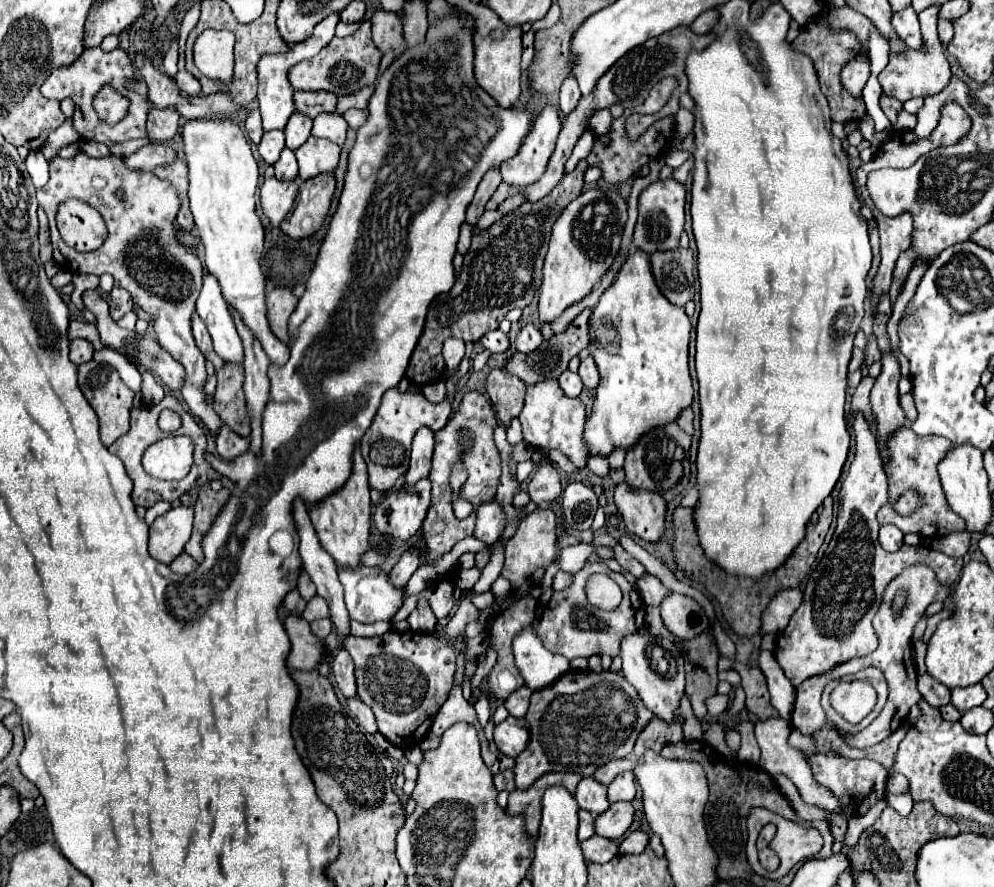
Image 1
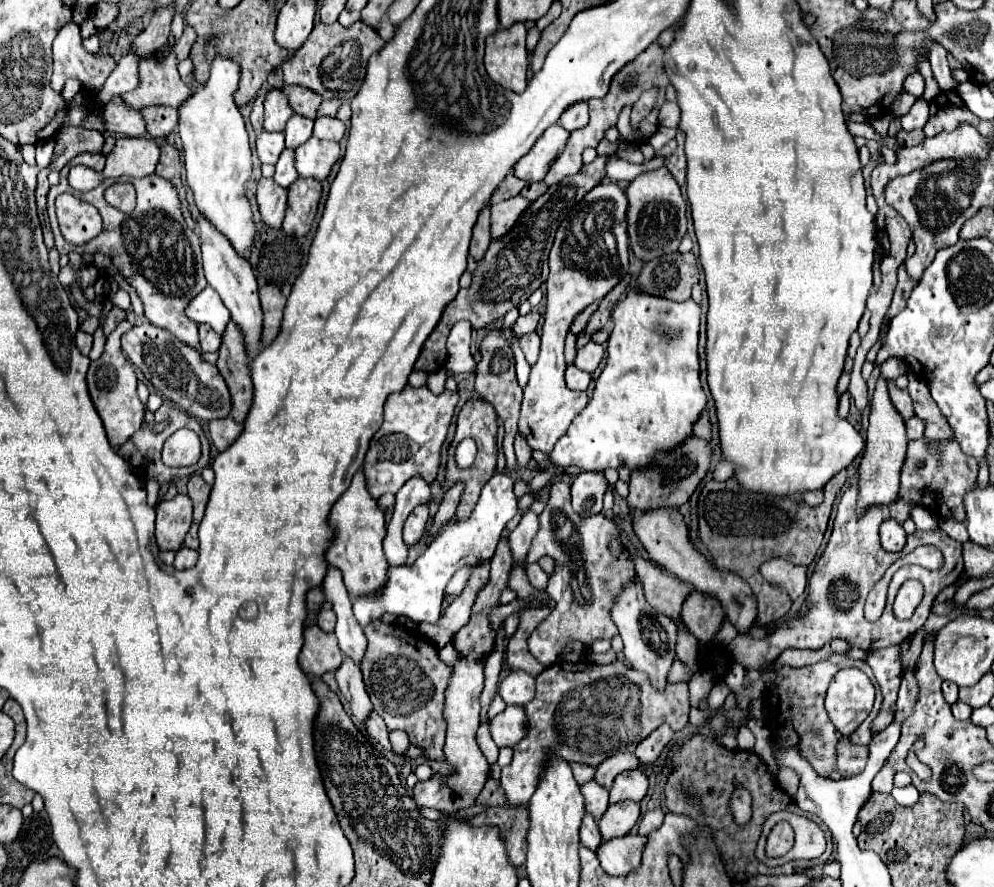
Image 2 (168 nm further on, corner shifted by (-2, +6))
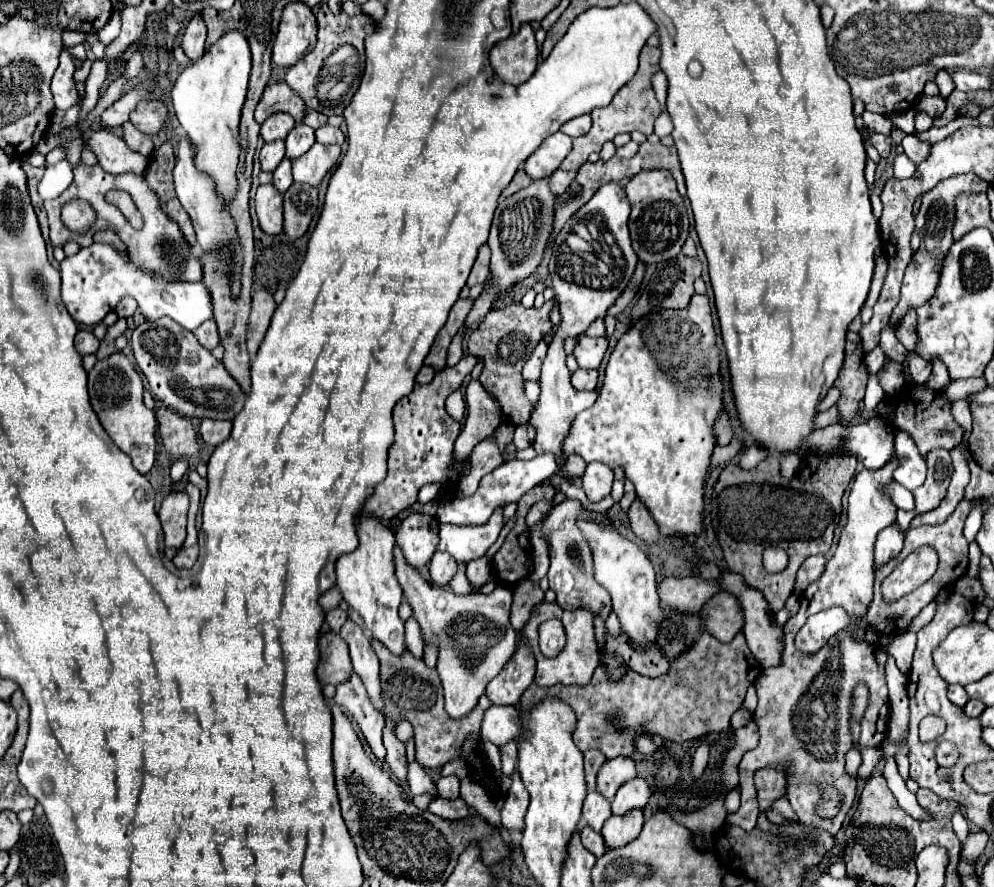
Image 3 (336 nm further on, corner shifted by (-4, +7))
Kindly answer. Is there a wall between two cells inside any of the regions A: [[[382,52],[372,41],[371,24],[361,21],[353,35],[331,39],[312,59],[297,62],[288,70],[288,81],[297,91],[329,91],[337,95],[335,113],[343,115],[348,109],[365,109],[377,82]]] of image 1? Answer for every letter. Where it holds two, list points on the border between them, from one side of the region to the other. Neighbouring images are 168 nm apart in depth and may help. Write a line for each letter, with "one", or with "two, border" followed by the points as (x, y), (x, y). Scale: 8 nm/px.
A: two, border (372, 86), (365, 86), (339, 98)

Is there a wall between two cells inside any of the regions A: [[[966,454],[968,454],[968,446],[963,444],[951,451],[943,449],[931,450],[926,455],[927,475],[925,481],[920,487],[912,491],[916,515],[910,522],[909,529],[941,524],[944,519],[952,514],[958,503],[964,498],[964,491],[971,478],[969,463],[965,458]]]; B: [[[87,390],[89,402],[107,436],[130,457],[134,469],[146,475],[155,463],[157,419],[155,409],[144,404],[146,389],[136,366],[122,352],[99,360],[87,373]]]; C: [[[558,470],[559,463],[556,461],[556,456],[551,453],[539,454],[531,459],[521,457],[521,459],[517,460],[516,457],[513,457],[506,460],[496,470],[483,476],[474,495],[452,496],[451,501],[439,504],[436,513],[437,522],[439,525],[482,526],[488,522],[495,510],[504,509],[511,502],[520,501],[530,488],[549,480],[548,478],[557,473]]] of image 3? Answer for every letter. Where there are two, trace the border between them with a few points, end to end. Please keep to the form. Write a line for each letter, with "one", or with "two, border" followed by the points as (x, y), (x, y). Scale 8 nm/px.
A: two, border (950, 451), (953, 471), (945, 495), (933, 509), (916, 513)
B: one
C: one

